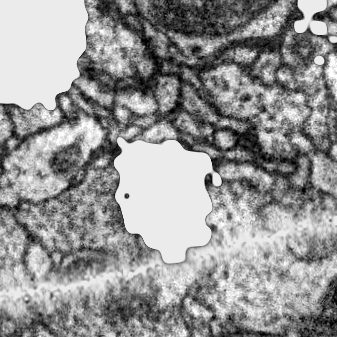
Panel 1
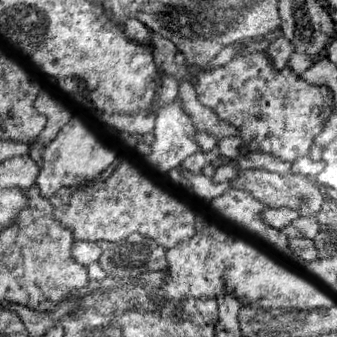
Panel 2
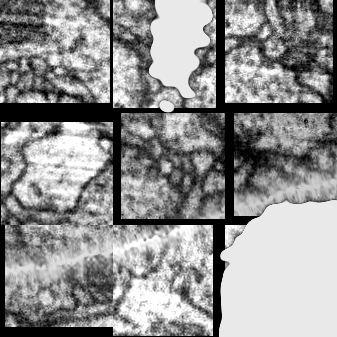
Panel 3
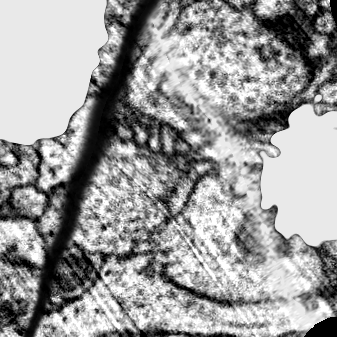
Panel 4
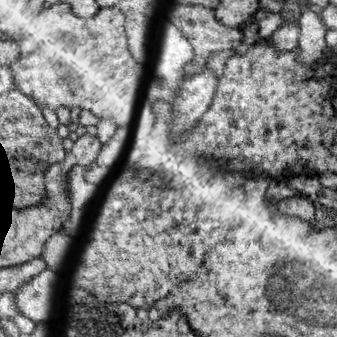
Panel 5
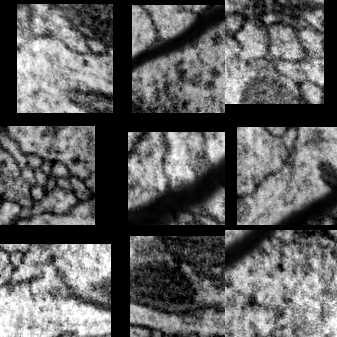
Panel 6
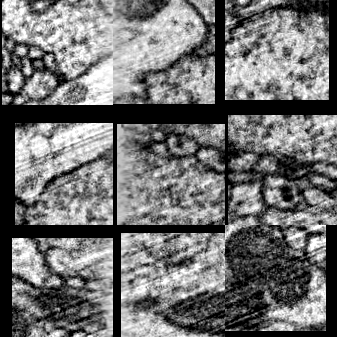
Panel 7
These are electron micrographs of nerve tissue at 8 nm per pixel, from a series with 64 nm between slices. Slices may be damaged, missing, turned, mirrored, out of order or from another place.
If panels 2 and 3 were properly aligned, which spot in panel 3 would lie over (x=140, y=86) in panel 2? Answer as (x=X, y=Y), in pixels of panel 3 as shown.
(x=126, y=83)

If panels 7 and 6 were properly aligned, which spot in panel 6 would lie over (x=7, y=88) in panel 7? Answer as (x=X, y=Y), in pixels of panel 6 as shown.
(x=26, y=196)

